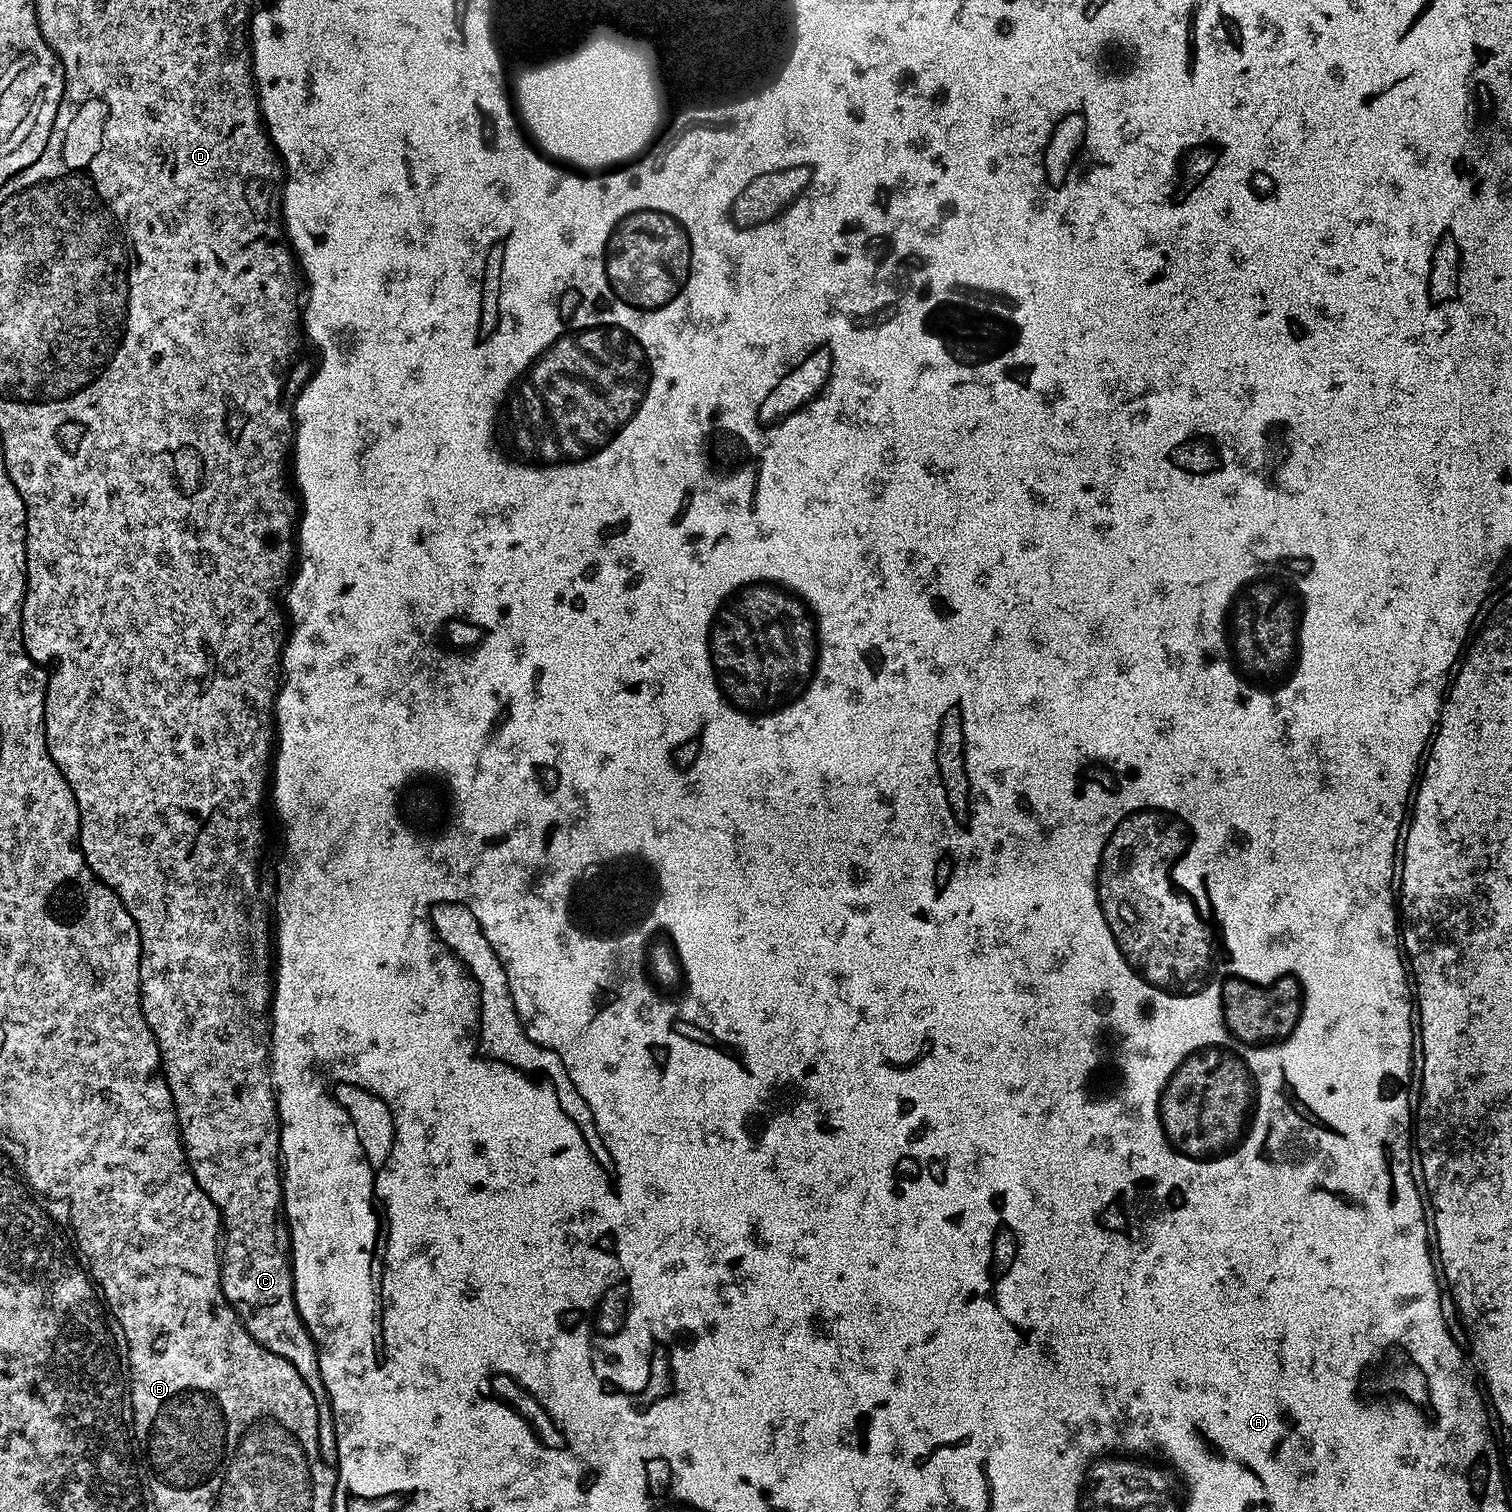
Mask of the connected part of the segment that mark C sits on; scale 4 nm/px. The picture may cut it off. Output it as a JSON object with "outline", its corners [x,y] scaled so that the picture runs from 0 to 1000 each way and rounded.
{"outline":[[[164,825],[164,828],[161,828],[161,833],[146,833],[146,852],[148,854],[148,859],[155,864],[159,875],[167,883],[168,888],[173,889],[176,894],[184,896],[184,898],[189,898],[189,901],[192,901],[192,903],[200,909],[202,917],[205,917],[210,930],[209,955],[212,958],[212,966],[219,966],[222,959],[222,941],[220,937],[220,929],[217,928],[217,920],[213,914],[212,895],[196,865],[193,829],[169,828],[169,825]]]}

